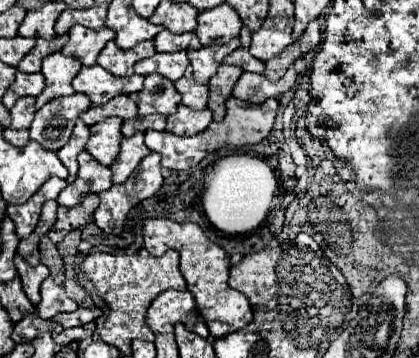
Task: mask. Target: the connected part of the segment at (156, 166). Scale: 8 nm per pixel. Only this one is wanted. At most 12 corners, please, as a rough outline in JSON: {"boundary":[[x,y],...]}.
{"boundary":[[161,155],[99,193],[93,221],[119,235],[129,209],[161,189]]}

